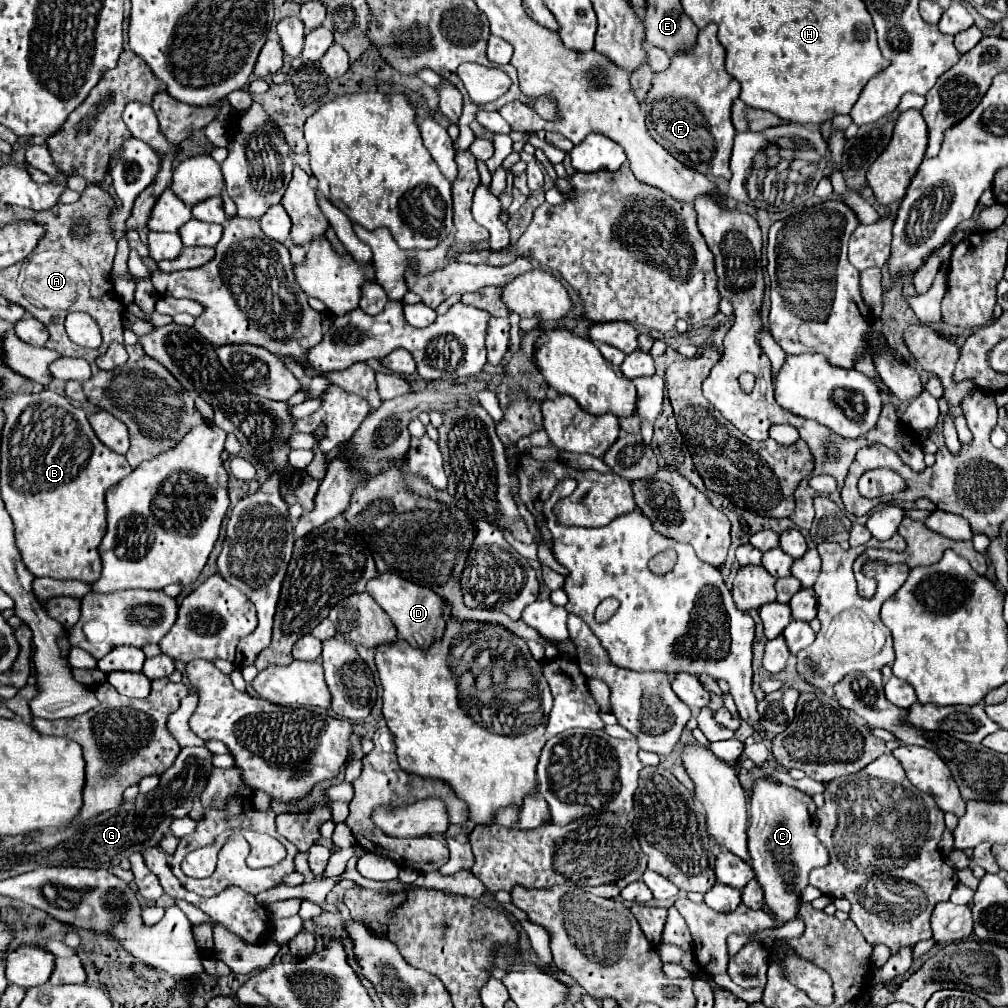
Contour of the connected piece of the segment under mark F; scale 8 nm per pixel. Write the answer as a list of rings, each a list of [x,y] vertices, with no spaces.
[[[714,23],[704,27],[698,33],[698,43],[690,53],[674,55],[670,67],[654,75],[652,91],[648,91],[646,95],[646,127],[652,139],[660,143],[666,151],[670,151],[670,155],[680,159],[680,163],[684,163],[686,167],[692,167],[710,177],[730,179],[732,173],[730,173],[728,163],[730,163],[732,143],[736,135],[736,129],[730,119],[730,111],[732,111],[734,99],[740,95],[740,83],[732,75],[726,73],[726,67],[724,67],[726,49],[718,41],[716,31],[718,27]]]

